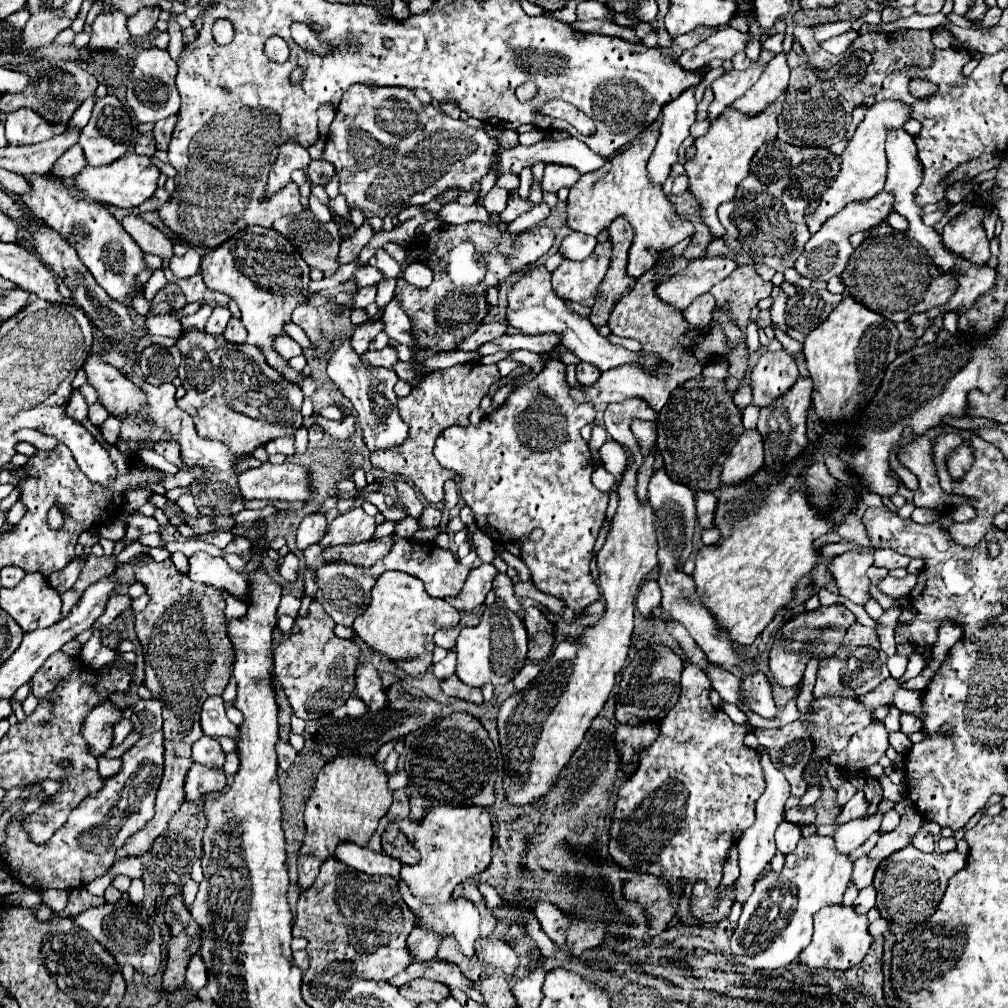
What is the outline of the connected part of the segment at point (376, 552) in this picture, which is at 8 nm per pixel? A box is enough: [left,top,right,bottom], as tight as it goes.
[323,536,393,566]

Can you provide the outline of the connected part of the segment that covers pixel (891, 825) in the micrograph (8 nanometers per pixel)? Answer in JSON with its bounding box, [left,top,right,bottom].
[879,808,901,834]

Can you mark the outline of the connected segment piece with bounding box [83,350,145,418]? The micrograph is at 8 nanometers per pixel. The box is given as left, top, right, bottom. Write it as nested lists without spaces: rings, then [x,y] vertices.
[[[97,350],[89,352],[83,370],[87,374],[87,384],[97,390],[97,402],[103,404],[111,416],[123,418],[127,412],[145,408],[145,394],[135,388],[119,370],[107,364]]]

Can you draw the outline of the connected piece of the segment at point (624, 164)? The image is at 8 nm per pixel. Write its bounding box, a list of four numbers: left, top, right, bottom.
[567,132,693,280]

